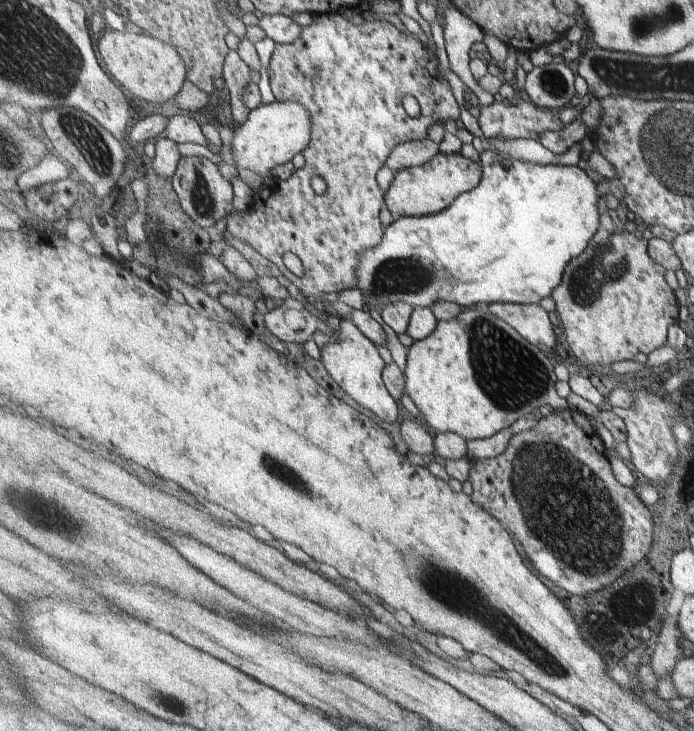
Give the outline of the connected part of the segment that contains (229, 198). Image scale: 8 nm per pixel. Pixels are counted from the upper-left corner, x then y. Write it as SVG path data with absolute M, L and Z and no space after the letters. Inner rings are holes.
M199 156L181 157L172 180L184 212L201 225L201 228L211 229L218 220L235 212L233 186L221 176L218 166L209 159Z

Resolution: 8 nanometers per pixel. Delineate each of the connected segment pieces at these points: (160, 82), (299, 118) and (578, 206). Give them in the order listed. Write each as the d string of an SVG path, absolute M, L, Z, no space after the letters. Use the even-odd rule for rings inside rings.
M114 29L105 31L98 42L98 52L109 75L122 84L135 100L146 105L150 102L165 104L181 92L189 70L175 47L148 33L136 34Z
M276 100L263 103L251 111L247 122L234 129L232 156L236 168L246 168L259 175L265 182L271 181L271 170L279 164L293 160L302 154L313 140L313 116L301 102L281 102Z
M485 147L480 153L480 158L483 163L484 177L481 179L481 184L465 194L461 194L447 210L439 212L439 214L431 214L431 216L402 216L395 218L385 231L385 238L379 246L365 250L359 258L357 264L357 286L365 292L365 302L363 308L369 310L374 308L378 311L385 308L389 304L395 302L405 302L413 307L430 308L437 302L451 302L462 307L475 306L475 304L492 305L497 302L509 302L517 304L533 304L541 302L543 298L552 296L553 291L561 286L563 282L564 272L567 265L580 254L583 254L589 242L593 240L593 236L597 234L601 226L601 214L599 205L602 196L597 195L596 182L593 182L587 172L579 168L579 166L571 166L567 164L535 164L525 162L509 156L507 165L499 160L499 152L489 150Z

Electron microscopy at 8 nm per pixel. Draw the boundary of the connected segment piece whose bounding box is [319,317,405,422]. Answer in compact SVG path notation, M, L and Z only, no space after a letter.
M350 317L341 319L340 336L320 346L320 359L328 374L358 404L387 422L400 421L405 415L400 403L389 392L383 373L386 367L377 344L359 330Z

